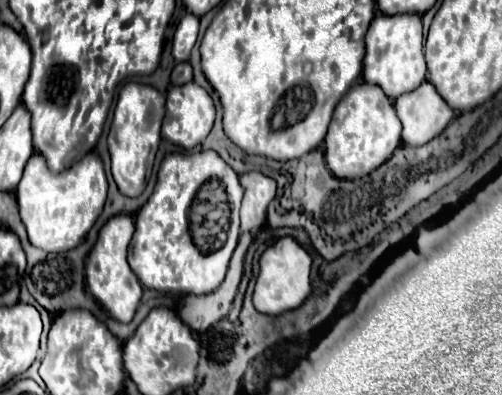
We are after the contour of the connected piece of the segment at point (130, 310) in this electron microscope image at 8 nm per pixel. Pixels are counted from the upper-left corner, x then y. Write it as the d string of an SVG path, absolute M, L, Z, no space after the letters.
M127 214L113 216L99 232L99 240L93 246L93 250L87 256L85 262L85 274L87 274L87 288L89 292L105 306L105 310L121 324L129 324L135 316L135 310L139 306L143 288L133 274L133 270L127 264L127 252L129 252L129 242L135 232L135 222Z

